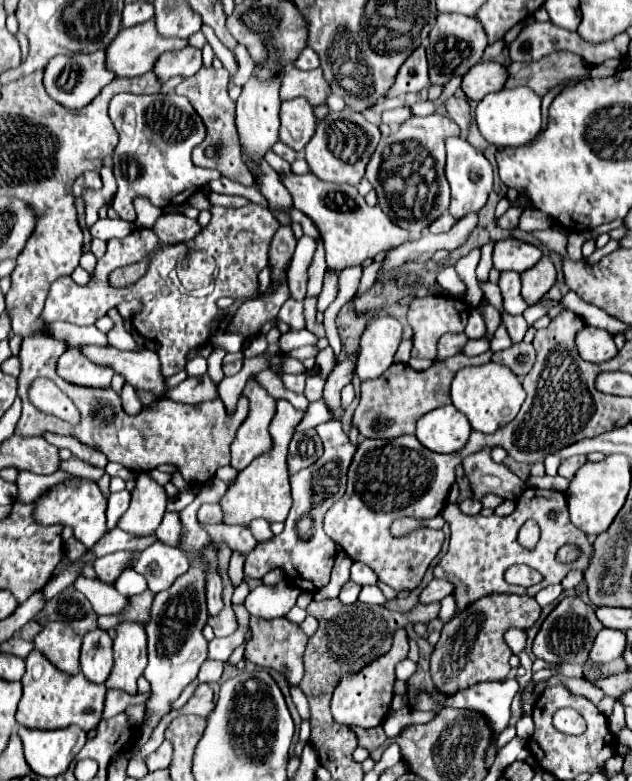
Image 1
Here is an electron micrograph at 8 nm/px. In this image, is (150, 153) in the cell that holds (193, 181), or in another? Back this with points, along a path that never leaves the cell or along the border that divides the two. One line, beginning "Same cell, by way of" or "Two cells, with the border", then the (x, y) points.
Same cell, by way of (169, 147)

